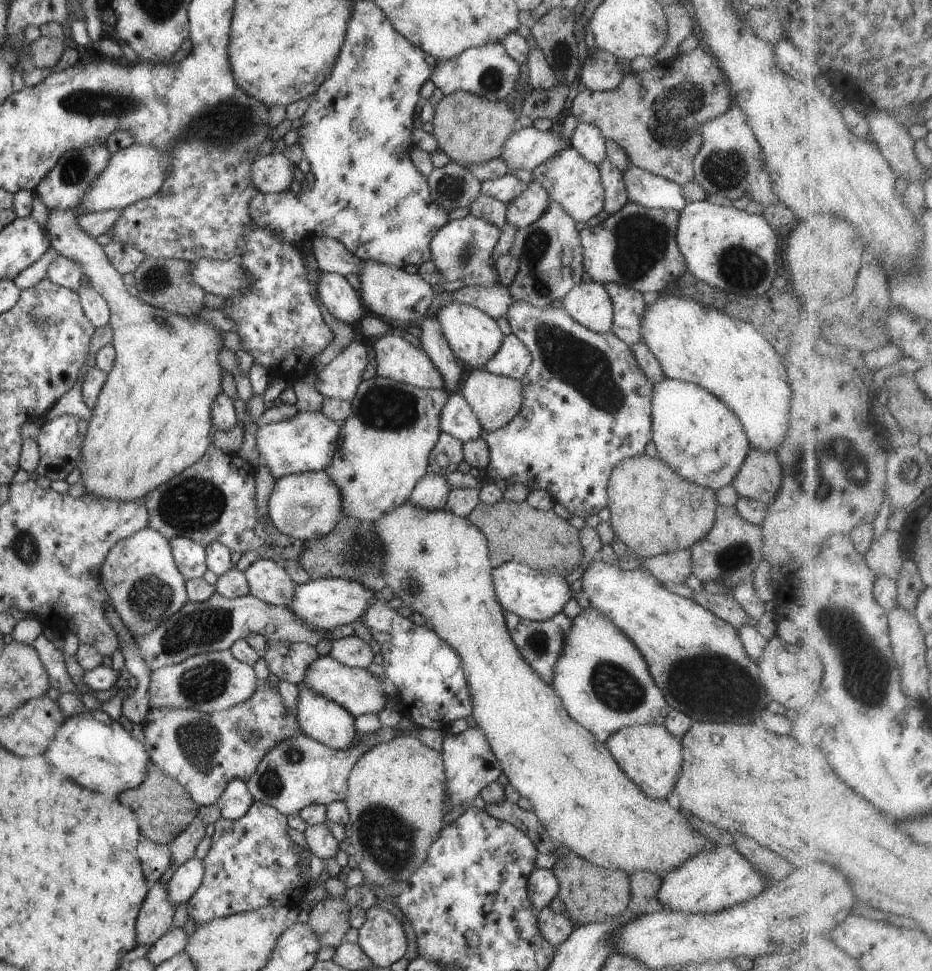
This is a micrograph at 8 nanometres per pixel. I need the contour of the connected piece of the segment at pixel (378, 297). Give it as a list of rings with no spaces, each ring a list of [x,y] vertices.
[[[362,261],[357,275],[360,280],[360,288],[357,292],[360,292],[359,297],[364,308],[387,322],[394,320],[394,322],[420,324],[436,295],[432,291],[432,286],[418,273],[411,275],[404,269],[381,262]]]

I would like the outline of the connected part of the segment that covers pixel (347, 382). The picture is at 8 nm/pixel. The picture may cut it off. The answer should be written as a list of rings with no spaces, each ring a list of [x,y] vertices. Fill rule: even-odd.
[[[354,339],[317,374],[315,389],[326,398],[351,401],[368,366],[368,345]]]

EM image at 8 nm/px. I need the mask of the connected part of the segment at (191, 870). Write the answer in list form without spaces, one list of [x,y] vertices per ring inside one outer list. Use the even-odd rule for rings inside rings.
[[[195,856],[181,864],[167,882],[166,892],[169,901],[175,906],[187,904],[200,886],[204,876],[203,861]]]

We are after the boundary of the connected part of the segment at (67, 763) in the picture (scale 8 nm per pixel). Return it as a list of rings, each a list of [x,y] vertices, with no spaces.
[[[86,709],[66,718],[53,740],[46,752],[48,762],[52,762],[60,774],[66,774],[88,790],[114,790],[114,794],[120,794],[140,786],[147,777],[147,766],[151,760],[145,744],[126,731],[120,721],[102,710]]]

